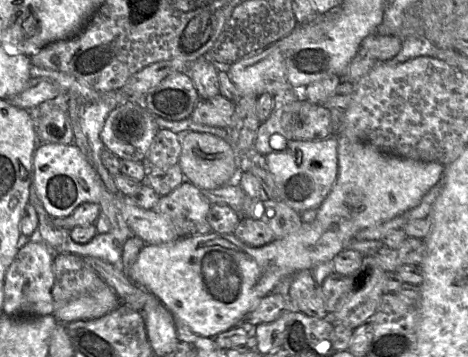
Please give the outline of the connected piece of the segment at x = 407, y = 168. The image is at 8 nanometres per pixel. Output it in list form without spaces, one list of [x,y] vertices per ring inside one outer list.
[[[334,135],[338,144],[338,174],[336,182],[330,190],[328,196],[323,201],[322,205],[317,210],[316,219],[310,224],[302,224],[301,227],[294,233],[281,239],[274,239],[272,242],[260,247],[251,247],[240,241],[233,233],[217,233],[211,231],[207,234],[185,236],[177,238],[172,242],[162,244],[147,244],[143,246],[138,254],[134,264],[129,269],[128,277],[139,286],[155,295],[160,302],[172,313],[175,319],[185,323],[194,333],[205,336],[214,337],[220,332],[228,330],[239,324],[243,317],[249,312],[251,307],[255,307],[261,298],[275,290],[277,284],[283,277],[296,274],[300,270],[312,270],[316,265],[323,262],[330,262],[333,258],[342,252],[355,239],[355,235],[362,229],[380,223],[382,221],[392,219],[403,212],[416,207],[423,197],[441,181],[444,176],[444,166],[438,162],[424,162],[402,158],[385,151],[382,151],[368,143],[351,141],[343,135]]]

